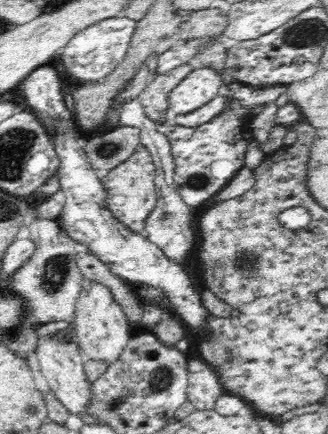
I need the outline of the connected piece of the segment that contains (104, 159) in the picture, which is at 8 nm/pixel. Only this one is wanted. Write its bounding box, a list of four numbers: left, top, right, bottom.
[82,126,140,170]

